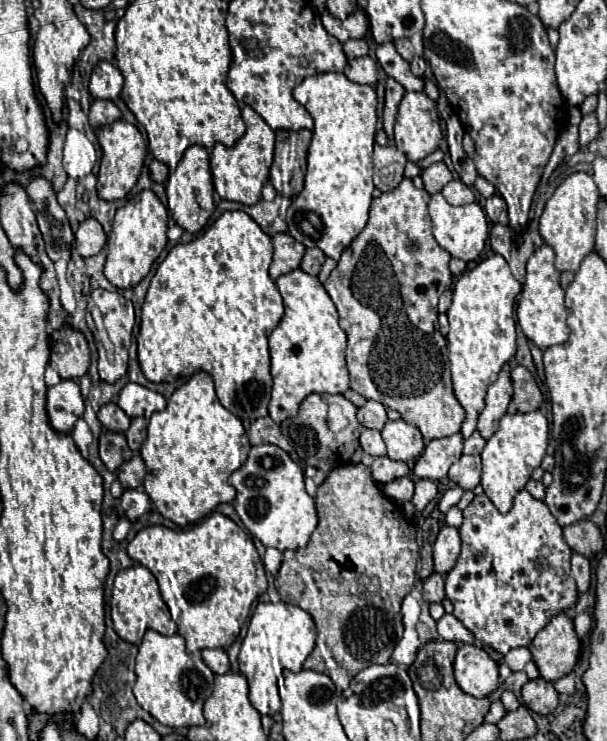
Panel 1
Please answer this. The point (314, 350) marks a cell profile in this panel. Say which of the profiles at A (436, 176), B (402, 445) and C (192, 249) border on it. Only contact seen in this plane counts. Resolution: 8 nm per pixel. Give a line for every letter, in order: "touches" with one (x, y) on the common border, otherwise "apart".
A: apart
B: apart
C: touches (268, 345)

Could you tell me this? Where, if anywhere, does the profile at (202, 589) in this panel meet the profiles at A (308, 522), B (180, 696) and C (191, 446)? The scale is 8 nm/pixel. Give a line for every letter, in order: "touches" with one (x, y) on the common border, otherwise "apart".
A: touches (249, 533)
B: touches (185, 643)
C: touches (198, 520)

